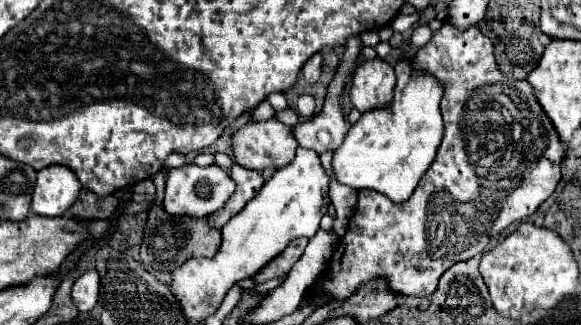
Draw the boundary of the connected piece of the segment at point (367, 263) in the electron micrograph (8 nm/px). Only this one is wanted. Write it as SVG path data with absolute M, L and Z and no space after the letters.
M443 24L411 60L413 70L433 74L445 84L441 98L441 116L445 124L443 140L429 172L425 172L421 184L417 184L413 196L405 204L393 204L379 192L359 190L357 210L329 262L329 280L323 282L323 290L331 300L349 298L361 284L377 278L387 278L395 294L431 296L447 268L475 254L483 254L493 236L501 234L509 224L531 216L555 192L561 180L565 144L543 112L533 86L527 80L507 78L497 68L493 54L493 42L483 36L477 26L459 32L451 24Z

